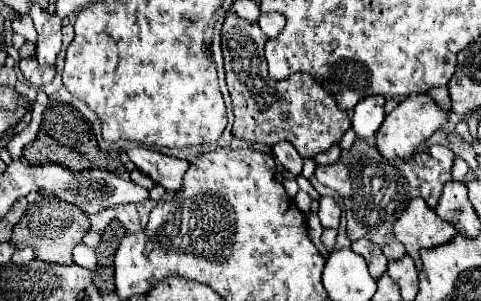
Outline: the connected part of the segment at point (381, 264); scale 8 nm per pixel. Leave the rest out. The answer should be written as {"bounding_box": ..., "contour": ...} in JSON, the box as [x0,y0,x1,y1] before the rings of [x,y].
{"bounding_box":[351,239,387,279],"contour":[[[357,239],[357,241],[353,241],[351,249],[353,249],[355,253],[359,253],[359,255],[367,261],[369,273],[371,273],[375,279],[381,277],[381,273],[387,271],[387,259],[385,259],[385,255],[383,255],[381,249],[379,249],[375,243],[371,243],[369,239]]]}

